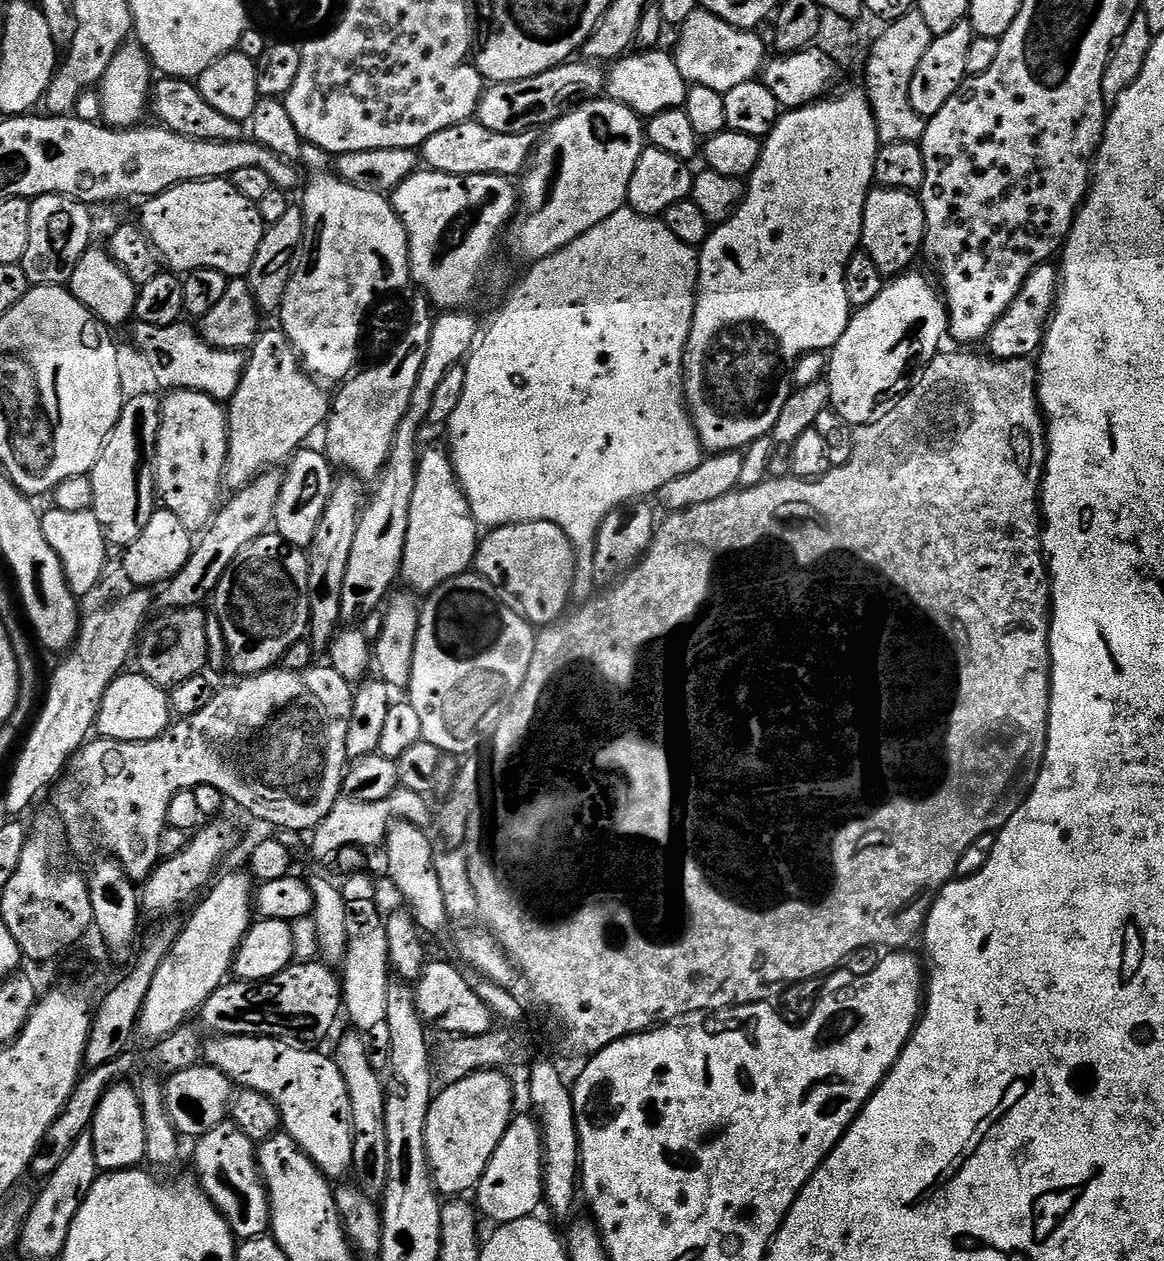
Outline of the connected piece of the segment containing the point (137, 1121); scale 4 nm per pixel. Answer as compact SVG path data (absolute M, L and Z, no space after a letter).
M124 1082L113 1083L111 1087L109 1087L107 1091L105 1091L104 1095L101 1096L99 1104L96 1107L96 1115L92 1117L92 1123L90 1125L90 1139L92 1141L92 1145L94 1146L94 1154L96 1155L96 1166L97 1169L99 1169L99 1171L104 1174L107 1174L109 1172L122 1172L125 1168L135 1168L137 1166L143 1165L146 1160L144 1151L147 1148L147 1142L145 1133L145 1123L143 1121L143 1108L140 1105L140 1097L137 1095L137 1089L133 1087L132 1084L130 1086L128 1084L120 1083Z

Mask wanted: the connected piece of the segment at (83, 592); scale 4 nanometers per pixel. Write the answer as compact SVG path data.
M55 506L49 507L49 512L46 511L41 515L42 534L46 534L46 542L50 542L50 546L54 550L54 554L58 554L58 558L64 567L66 574L66 582L70 586L70 590L77 598L88 596L100 584L100 579L104 576L104 563L108 560L108 551L110 545L104 538L104 531L98 522L96 513L89 510L86 512L74 512L68 510L58 510Z

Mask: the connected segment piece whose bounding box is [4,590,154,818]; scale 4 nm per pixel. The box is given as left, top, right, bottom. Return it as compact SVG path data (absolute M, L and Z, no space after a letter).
M132 590L129 596L114 601L109 608L100 608L89 616L87 613L81 619L75 644L61 659L65 660L53 670L52 681L46 684L48 697L45 700L43 697L39 705L36 725L34 720L32 733L30 728L23 737L22 747L15 753L12 773L4 788L4 808L12 815L9 817L20 818L35 802L36 796L44 791L45 795L64 775L72 757L88 743L106 690L129 667L128 659L131 656L133 659L138 637L146 622L144 615L151 610L152 604L154 608L152 594L148 590Z

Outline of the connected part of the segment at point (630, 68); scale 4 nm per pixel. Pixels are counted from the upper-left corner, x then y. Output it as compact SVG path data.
M640 50L633 54L625 54L611 65L610 71L606 76L606 96L609 100L617 100L619 104L625 104L626 107L634 109L641 118L651 118L665 112L671 108L683 108L690 84L684 80L682 74L679 73L675 59L671 55L668 56L661 50Z

